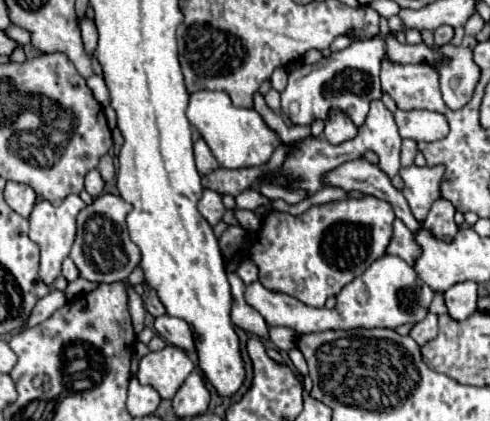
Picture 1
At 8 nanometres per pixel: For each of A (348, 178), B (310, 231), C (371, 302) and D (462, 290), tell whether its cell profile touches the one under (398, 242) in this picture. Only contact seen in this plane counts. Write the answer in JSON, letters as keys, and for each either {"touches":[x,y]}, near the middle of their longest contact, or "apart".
{"A":{"touches":[405,225]},"B":{"touches":[392,235]},"C":{"touches":[400,258]},"D":"apart"}

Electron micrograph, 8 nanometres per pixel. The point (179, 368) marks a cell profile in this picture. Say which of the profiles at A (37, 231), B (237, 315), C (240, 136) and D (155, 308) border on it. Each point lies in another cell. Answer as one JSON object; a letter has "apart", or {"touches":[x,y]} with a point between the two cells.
{"A":"apart","B":"apart","C":"apart","D":"apart"}

